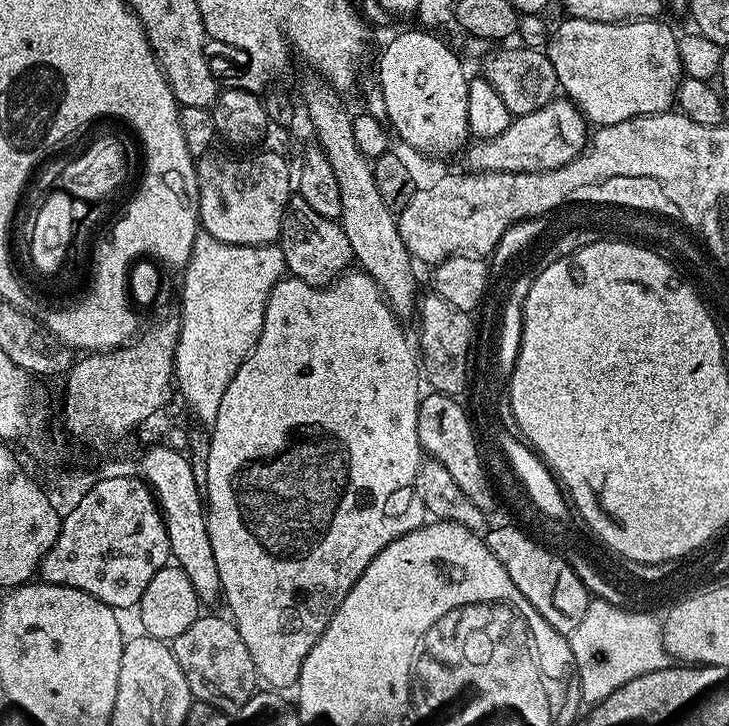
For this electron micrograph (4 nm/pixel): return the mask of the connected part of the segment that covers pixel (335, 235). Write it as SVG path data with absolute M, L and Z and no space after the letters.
M298 194L288 197L288 209L282 218L278 243L284 255L285 269L295 279L304 280L315 288L335 284L338 277L343 276L354 264L350 238L346 238L344 229L335 219L318 214L318 210L310 210L310 202Z

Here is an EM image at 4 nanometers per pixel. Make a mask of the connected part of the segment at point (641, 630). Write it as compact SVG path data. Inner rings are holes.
M593 598L586 606L582 622L568 636L572 657L576 663L576 680L580 684L580 698L585 705L600 704L614 690L626 686L642 674L662 670L673 663L671 654L662 642L662 624L648 610L622 608L608 601Z

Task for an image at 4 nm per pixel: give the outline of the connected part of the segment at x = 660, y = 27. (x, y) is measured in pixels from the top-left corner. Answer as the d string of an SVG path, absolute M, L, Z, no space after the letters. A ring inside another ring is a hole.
M568 18L564 24L564 49L561 52L549 51L548 58L554 73L557 75L557 82L562 89L563 95L576 105L584 119L592 126L603 126L605 124L617 124L626 122L635 116L649 116L655 112L667 112L676 104L676 93L680 90L682 79L682 69L680 67L680 55L678 46L680 45L677 33L672 33L672 28L668 24L663 24L663 19L653 18L651 20L623 20L621 24L611 24L610 22L590 22L586 18Z

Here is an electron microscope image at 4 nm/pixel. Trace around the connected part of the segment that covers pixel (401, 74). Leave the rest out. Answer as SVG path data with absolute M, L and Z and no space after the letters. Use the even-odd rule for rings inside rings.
M419 31L400 32L385 46L378 85L385 96L391 131L428 156L448 156L455 148L463 149L464 139L470 136L466 118L469 77L464 76L461 57L452 53L438 35Z

